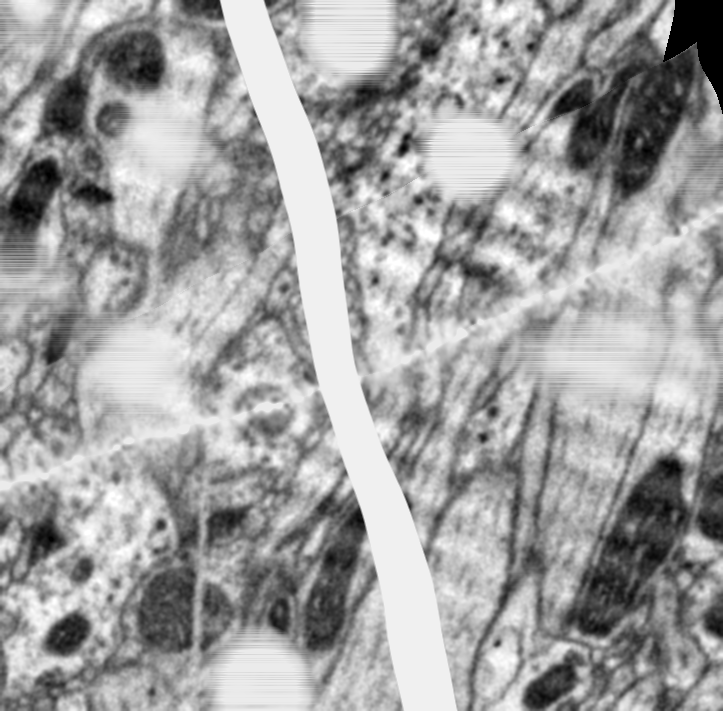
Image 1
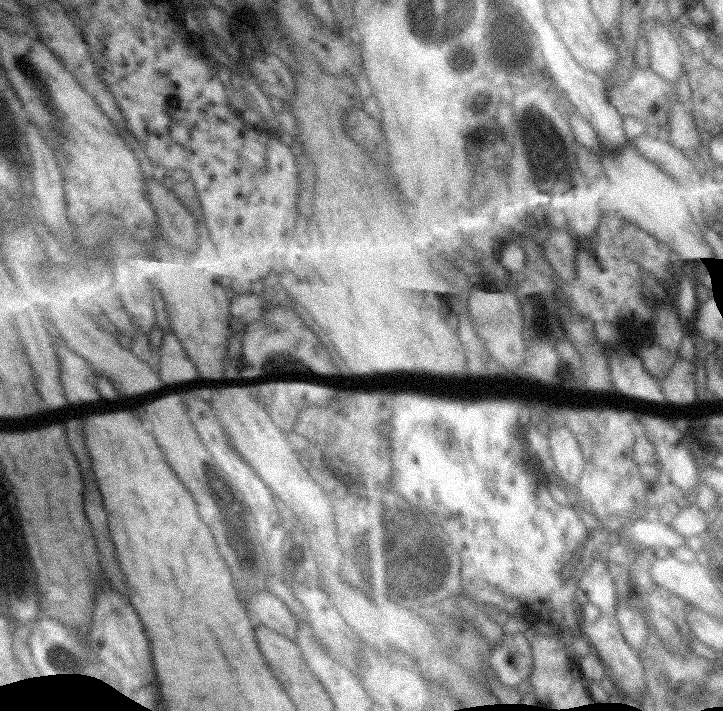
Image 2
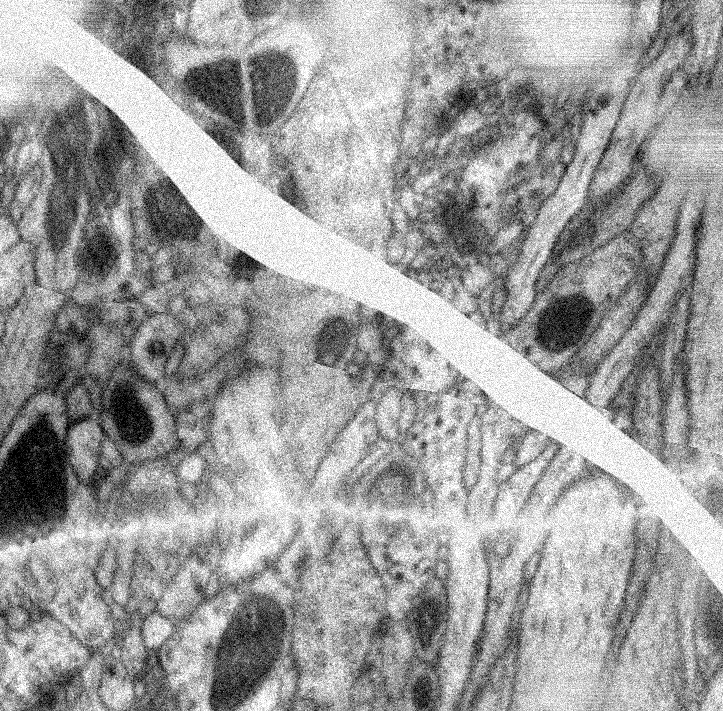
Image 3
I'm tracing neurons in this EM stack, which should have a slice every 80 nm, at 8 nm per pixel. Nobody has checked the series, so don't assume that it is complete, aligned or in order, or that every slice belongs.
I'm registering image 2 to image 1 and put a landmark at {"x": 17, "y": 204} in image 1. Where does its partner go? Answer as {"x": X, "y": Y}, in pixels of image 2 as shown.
{"x": 555, "y": 139}

